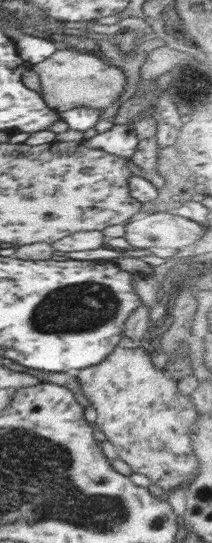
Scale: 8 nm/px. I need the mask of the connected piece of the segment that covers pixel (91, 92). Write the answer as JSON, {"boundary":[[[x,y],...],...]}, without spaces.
{"boundary":[[[57,50],[46,60],[31,65],[42,86],[42,98],[57,113],[78,107],[103,110],[116,101],[124,91],[126,76],[122,68],[110,66],[103,58],[76,50]]]}

